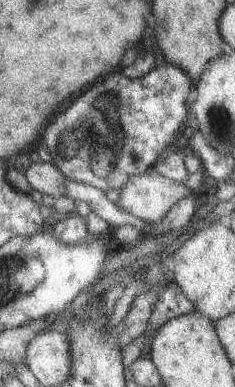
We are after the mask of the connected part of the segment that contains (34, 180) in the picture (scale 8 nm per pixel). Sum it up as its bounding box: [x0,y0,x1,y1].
[24,159,65,198]

